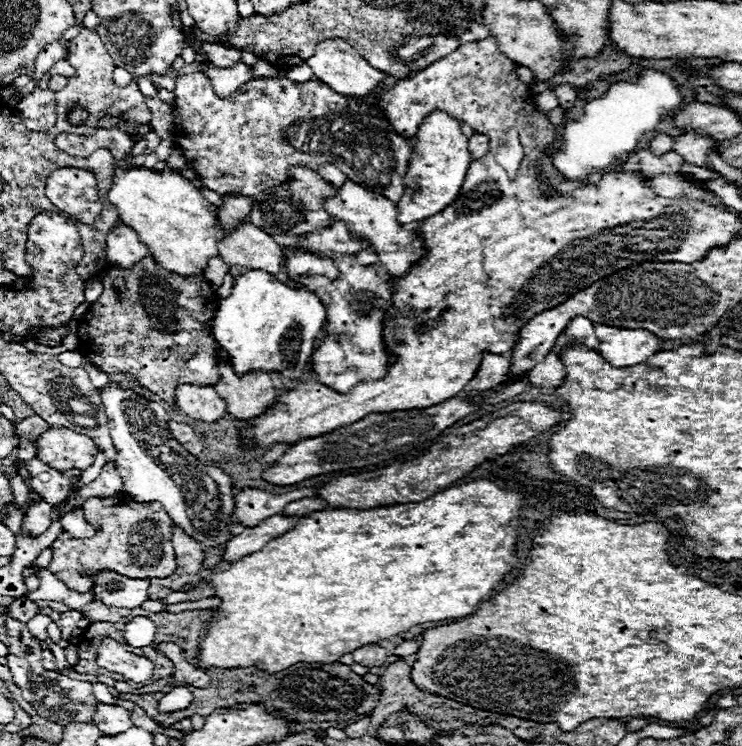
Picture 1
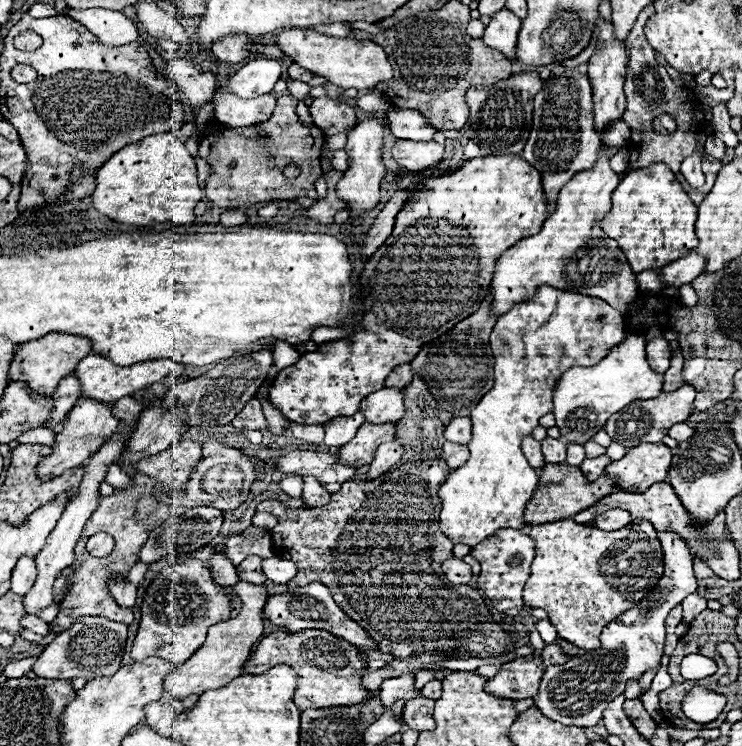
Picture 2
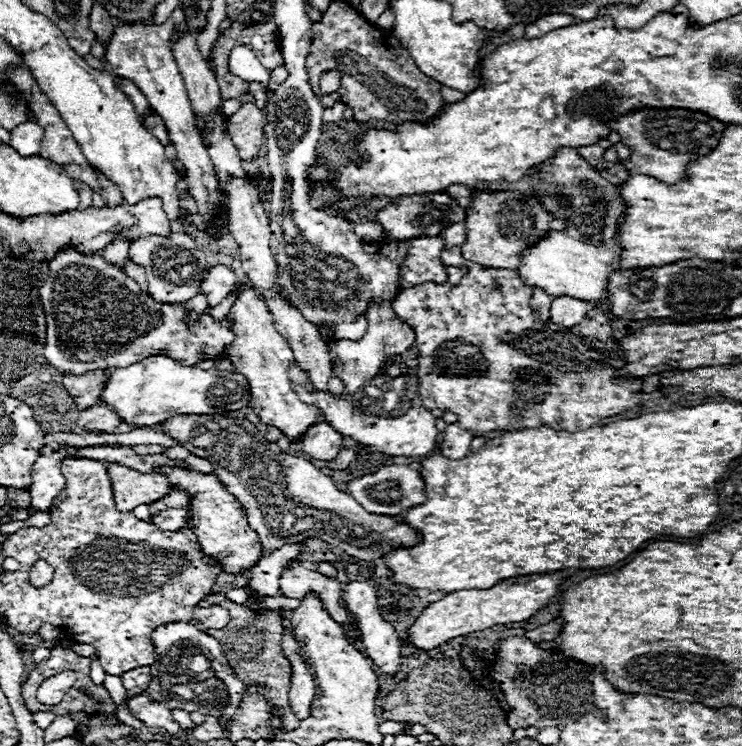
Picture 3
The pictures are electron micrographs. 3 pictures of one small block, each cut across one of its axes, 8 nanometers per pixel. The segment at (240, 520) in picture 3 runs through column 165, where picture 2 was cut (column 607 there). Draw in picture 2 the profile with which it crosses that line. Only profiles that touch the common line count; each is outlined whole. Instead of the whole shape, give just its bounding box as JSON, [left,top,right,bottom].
[606,444,672,492]

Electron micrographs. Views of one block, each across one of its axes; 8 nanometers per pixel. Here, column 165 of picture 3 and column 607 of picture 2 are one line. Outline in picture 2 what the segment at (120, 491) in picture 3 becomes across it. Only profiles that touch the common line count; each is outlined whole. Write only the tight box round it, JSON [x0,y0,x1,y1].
[524,464,618,524]

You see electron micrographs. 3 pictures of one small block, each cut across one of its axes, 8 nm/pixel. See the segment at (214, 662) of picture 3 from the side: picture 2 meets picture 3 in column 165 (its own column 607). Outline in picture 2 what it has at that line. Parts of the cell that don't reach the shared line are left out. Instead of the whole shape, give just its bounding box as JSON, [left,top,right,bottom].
[534,532,698,726]

